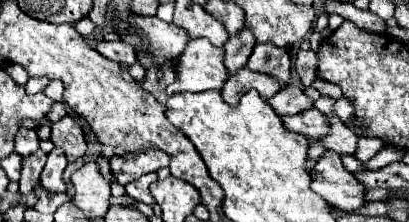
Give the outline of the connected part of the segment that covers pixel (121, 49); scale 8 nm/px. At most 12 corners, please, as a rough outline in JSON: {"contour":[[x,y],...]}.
{"contour":[[98,43],[96,51],[116,63],[136,63],[134,47],[122,43]]}

